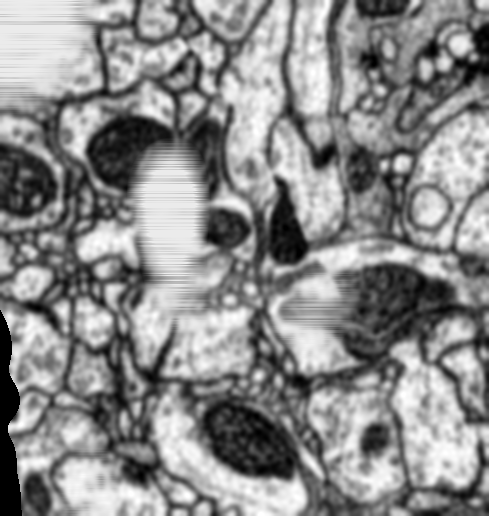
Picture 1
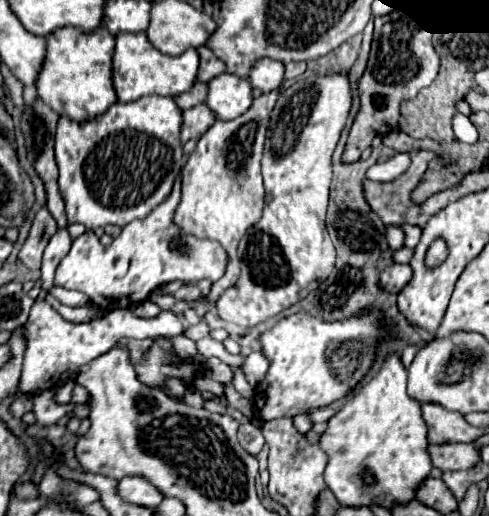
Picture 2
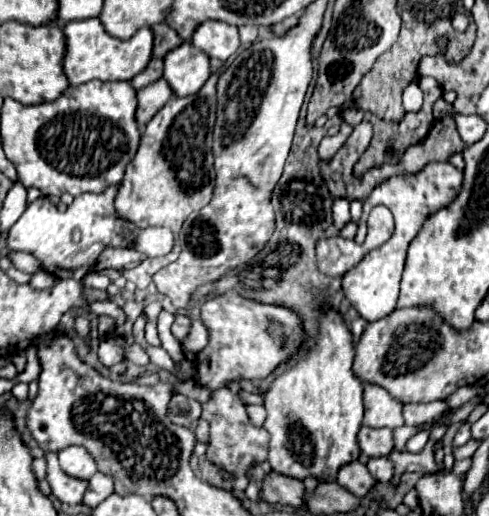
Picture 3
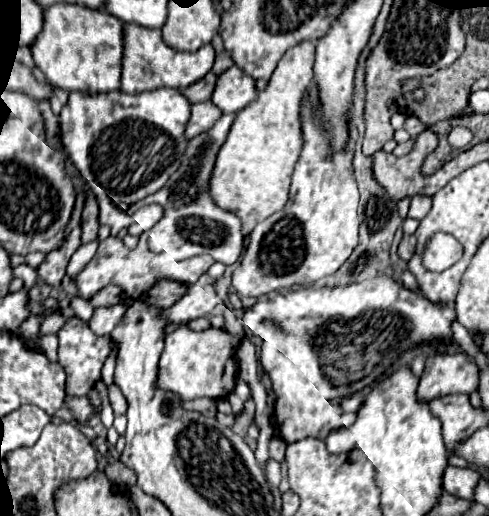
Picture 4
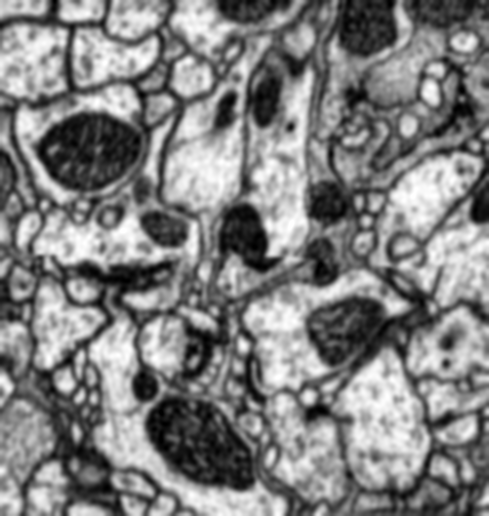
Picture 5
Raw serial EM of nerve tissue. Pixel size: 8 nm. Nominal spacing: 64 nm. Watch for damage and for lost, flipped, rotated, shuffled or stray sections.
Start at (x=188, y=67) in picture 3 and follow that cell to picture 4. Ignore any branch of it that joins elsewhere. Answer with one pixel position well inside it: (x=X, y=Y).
(x=233, y=91)

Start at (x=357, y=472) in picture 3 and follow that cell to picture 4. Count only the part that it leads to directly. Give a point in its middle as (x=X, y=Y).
(x=461, y=482)

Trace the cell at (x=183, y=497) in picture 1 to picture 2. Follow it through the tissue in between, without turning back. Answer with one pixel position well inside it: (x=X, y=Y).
(x=139, y=492)

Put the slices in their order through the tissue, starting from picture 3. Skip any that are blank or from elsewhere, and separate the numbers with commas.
3, 2, 5, 4, 1

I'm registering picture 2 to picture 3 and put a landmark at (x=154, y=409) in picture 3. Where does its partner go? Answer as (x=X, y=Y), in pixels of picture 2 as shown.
(x=224, y=434)

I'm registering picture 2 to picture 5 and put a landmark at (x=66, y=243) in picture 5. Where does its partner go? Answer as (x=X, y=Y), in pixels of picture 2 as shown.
(x=92, y=267)

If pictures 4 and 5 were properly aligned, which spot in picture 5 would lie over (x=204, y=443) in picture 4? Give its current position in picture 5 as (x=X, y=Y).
(x=186, y=418)

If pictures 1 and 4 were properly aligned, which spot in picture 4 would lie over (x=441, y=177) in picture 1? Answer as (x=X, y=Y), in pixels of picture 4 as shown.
(x=453, y=222)

